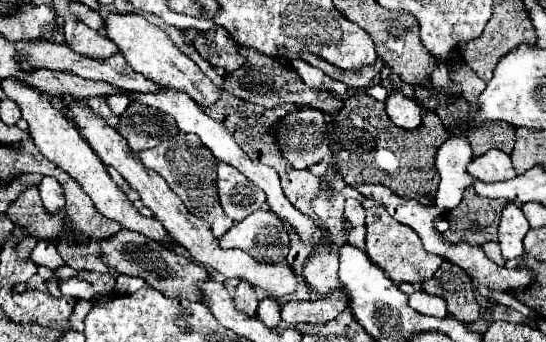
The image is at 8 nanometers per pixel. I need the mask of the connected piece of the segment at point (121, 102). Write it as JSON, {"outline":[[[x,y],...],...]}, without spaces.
{"outline":[[[120,93],[120,95],[110,95],[110,97],[108,97],[108,105],[112,107],[112,111],[116,111],[116,115],[124,113],[130,103],[132,103],[130,97],[124,95],[124,93]]]}

